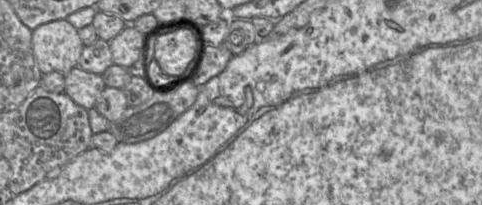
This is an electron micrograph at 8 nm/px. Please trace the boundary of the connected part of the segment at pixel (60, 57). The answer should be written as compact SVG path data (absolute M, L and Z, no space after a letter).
M66 19L51 21L32 30L32 49L43 75L52 72L65 74L77 67L83 48L77 29Z

